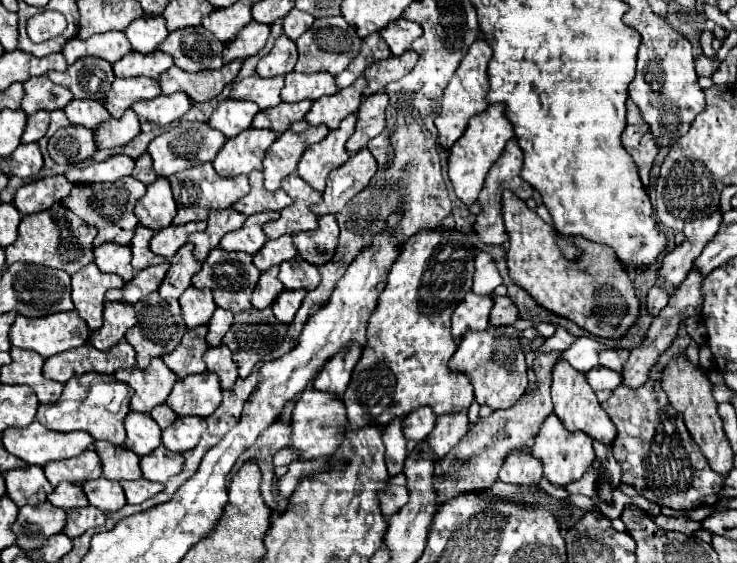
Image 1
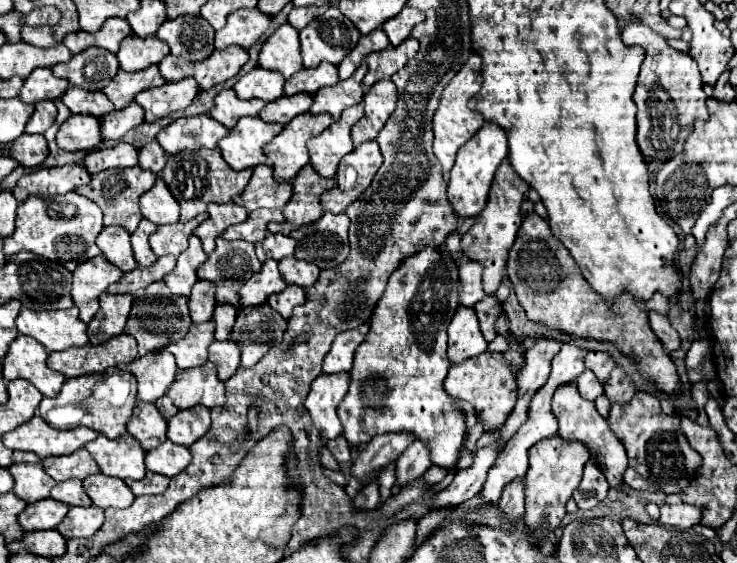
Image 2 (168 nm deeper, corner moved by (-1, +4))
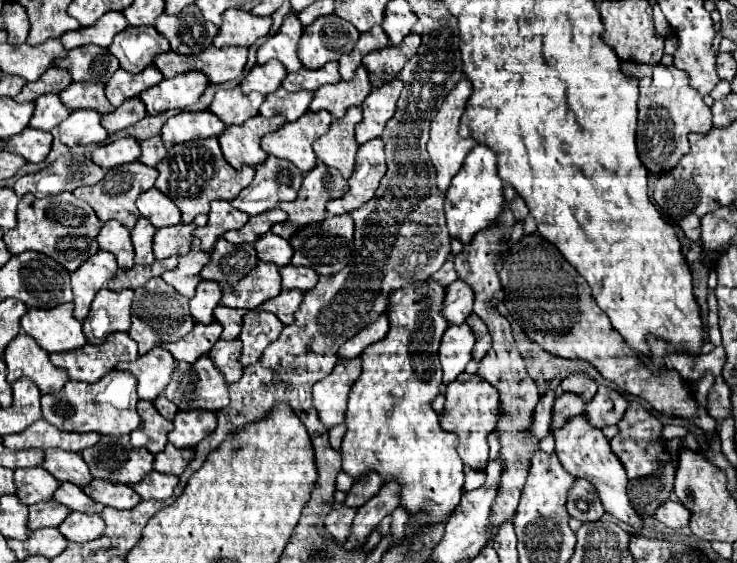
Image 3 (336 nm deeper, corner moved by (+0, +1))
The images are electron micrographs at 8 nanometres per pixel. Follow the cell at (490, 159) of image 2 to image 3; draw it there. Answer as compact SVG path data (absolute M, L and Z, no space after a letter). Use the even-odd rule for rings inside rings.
M477 145L467 155L463 169L453 177L451 187L445 193L445 215L451 237L469 243L479 229L493 225L503 207L503 181L495 169L495 153L487 145Z

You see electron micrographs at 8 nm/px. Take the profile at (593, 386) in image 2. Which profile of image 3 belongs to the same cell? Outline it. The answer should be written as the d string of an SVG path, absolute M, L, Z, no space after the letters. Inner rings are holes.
M561 393L555 399L555 405L553 405L553 423L551 423L551 427L557 429L569 417L581 415L583 409L585 409L585 405L587 405L587 401L583 401L577 393Z

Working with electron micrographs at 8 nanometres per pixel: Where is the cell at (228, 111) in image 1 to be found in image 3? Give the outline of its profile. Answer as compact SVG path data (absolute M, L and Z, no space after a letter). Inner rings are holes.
M239 87L235 89L219 89L211 103L211 111L225 123L225 125L241 125L243 121L259 115L259 107L263 103L261 93L243 95Z

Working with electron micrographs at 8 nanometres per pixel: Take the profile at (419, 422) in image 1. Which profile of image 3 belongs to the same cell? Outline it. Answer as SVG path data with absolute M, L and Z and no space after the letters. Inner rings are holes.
M367 473L367 477L363 477L363 481L355 481L347 499L345 499L345 505L347 507L361 507L363 503L367 503L373 495L377 495L377 491L381 489L381 481L379 481L379 475L377 473Z

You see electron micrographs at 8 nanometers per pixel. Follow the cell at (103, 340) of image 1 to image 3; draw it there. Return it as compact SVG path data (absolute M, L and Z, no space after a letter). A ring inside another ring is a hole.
M101 289L93 299L87 319L83 321L83 333L87 341L93 345L101 345L107 339L107 335L115 331L127 331L131 325L131 299L131 289L121 293Z

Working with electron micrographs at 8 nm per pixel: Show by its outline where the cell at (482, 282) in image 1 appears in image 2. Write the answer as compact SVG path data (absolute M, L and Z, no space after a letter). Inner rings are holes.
M464 262L458 266L458 278L460 278L460 306L474 306L484 298L482 290L482 266L478 262Z

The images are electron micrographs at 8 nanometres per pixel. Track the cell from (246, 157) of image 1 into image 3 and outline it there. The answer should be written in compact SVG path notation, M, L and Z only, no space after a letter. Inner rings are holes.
M255 115L247 119L243 125L229 125L221 135L219 143L223 149L223 155L227 163L233 169L241 169L243 165L259 165L259 161L265 161L267 155L261 149L261 137L267 133L273 133L285 125L285 117L261 117Z

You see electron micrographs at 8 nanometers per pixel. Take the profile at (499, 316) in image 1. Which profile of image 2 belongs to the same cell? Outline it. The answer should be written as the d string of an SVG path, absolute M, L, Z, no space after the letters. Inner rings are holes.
M482 298L476 306L476 316L478 316L478 322L480 322L480 330L486 338L486 342L492 342L496 338L496 330L494 330L494 322L496 318L500 316L500 304L496 302L496 298Z

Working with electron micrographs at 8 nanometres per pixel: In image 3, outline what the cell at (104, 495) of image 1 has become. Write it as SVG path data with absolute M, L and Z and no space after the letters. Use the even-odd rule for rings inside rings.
M93 479L87 487L83 487L83 491L93 501L103 503L105 507L115 507L115 509L133 509L141 501L141 497L131 487L113 485L111 481Z

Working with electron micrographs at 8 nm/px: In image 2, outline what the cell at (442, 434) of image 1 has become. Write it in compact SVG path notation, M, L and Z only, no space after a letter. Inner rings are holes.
M420 442L410 444L400 458L396 460L396 484L400 488L410 486L416 478L420 478L428 468L432 466L432 462L428 462L428 450L424 450L424 446L420 446Z

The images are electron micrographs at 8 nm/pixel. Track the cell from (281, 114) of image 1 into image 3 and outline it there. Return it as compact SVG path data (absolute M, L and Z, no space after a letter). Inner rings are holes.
M279 87L275 93L267 95L259 113L263 117L275 117L275 115L283 115L287 121L295 121L299 119L303 113L309 111L309 103L311 103L313 93L311 91L297 91L297 93L289 93L283 87Z

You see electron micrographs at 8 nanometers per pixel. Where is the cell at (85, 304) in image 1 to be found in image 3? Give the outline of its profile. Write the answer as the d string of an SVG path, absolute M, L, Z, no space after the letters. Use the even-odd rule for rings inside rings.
M99 251L71 275L71 287L75 295L75 319L83 321L87 317L93 297L99 289L107 287L107 281L111 281L111 277L115 277L117 271L119 267L115 257L107 251Z

